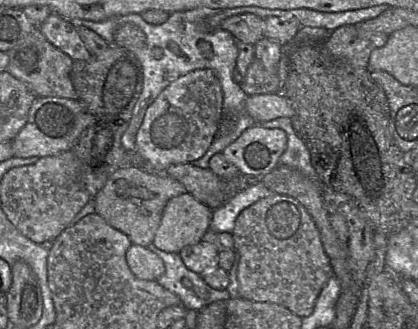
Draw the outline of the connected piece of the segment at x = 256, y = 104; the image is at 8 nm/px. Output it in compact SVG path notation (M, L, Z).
M281 93L249 95L245 110L255 123L273 120L278 117L292 118L294 110Z

